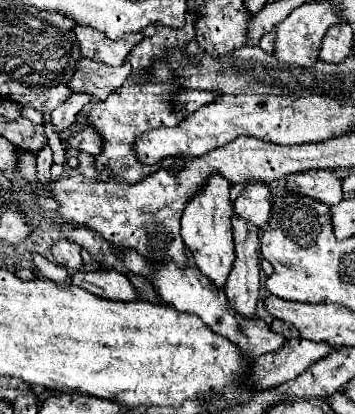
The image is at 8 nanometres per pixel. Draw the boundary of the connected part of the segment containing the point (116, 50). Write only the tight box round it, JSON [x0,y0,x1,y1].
[73,24,156,65]

